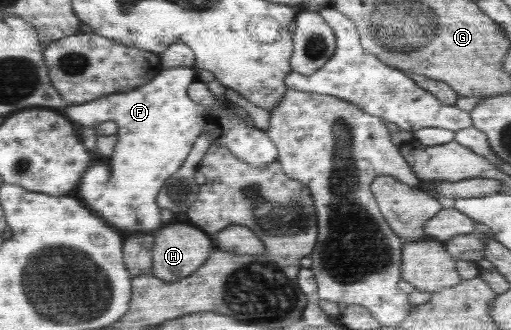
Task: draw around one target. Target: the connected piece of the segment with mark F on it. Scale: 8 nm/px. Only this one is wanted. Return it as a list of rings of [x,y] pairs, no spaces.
[[[195,66],[171,67],[162,69],[147,84],[129,92],[113,93],[85,102],[85,104],[67,105],[66,116],[79,125],[96,127],[102,122],[113,121],[118,127],[117,146],[107,162],[93,164],[85,171],[77,188],[79,198],[87,208],[97,216],[103,216],[109,226],[113,226],[123,237],[129,234],[147,234],[156,232],[163,226],[161,210],[155,204],[157,192],[169,178],[181,167],[192,150],[193,144],[204,133],[213,145],[224,146],[237,160],[243,160],[251,166],[265,168],[278,161],[278,149],[271,138],[261,128],[249,128],[239,121],[232,110],[206,110],[198,106],[186,94],[187,86],[198,79]]]

